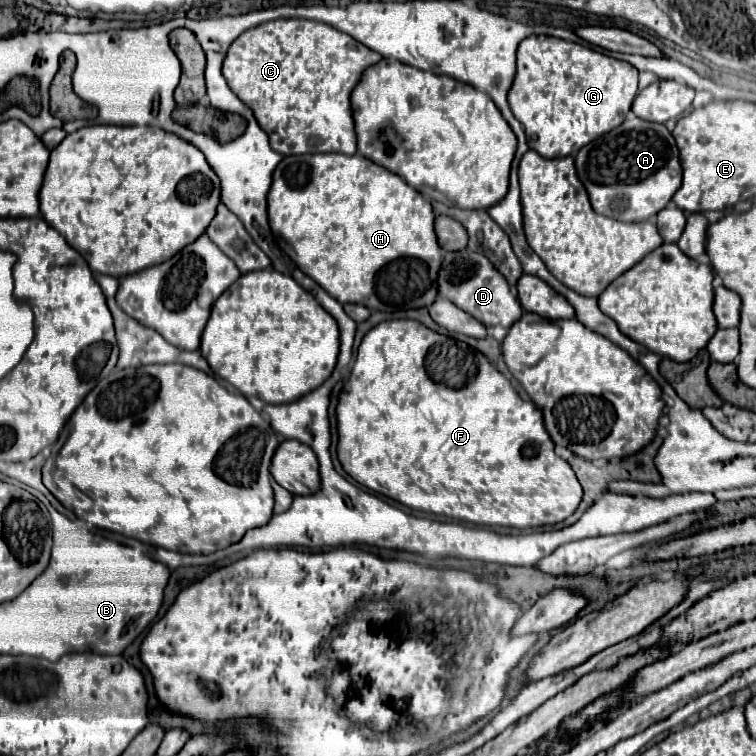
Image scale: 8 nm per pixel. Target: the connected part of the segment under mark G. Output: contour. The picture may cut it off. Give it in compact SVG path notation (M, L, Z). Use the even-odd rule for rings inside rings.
M532 35L520 41L516 61L516 77L508 91L508 103L514 117L522 123L528 139L528 147L538 151L542 157L566 157L576 153L580 147L598 139L600 135L618 127L636 97L638 69L626 61L618 61L604 53L598 53L580 43L562 41L558 37Z

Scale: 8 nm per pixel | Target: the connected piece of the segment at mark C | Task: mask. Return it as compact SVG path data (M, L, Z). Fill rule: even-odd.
M276 19L244 31L222 63L228 87L246 103L280 155L356 153L350 93L360 75L382 55L350 35L310 19Z

